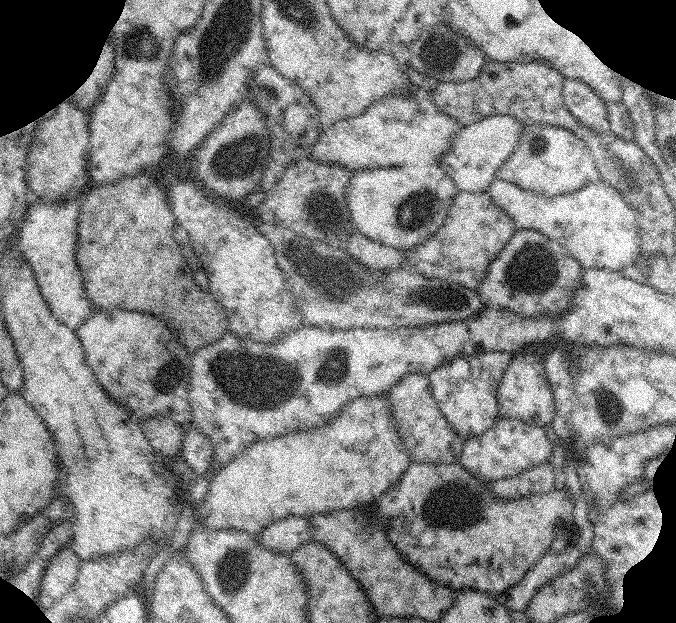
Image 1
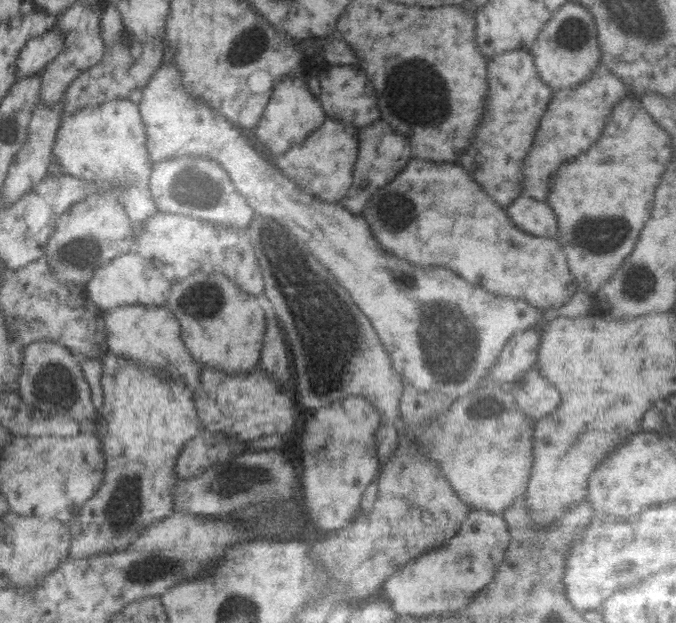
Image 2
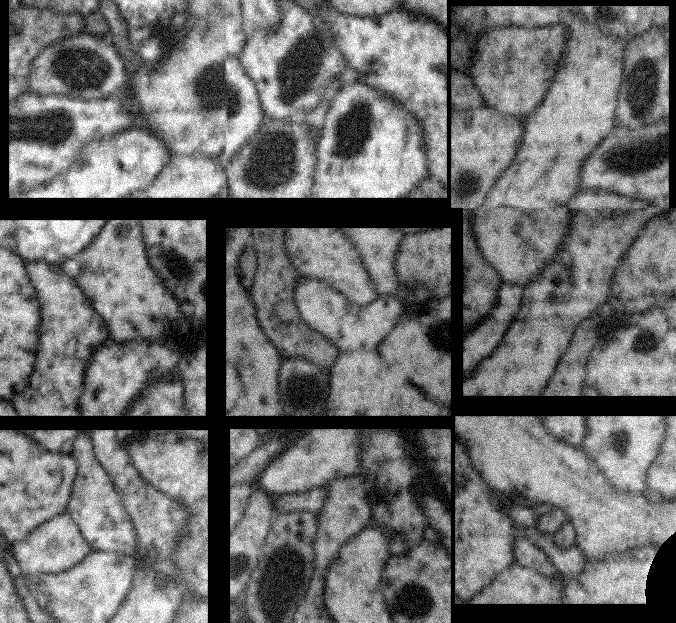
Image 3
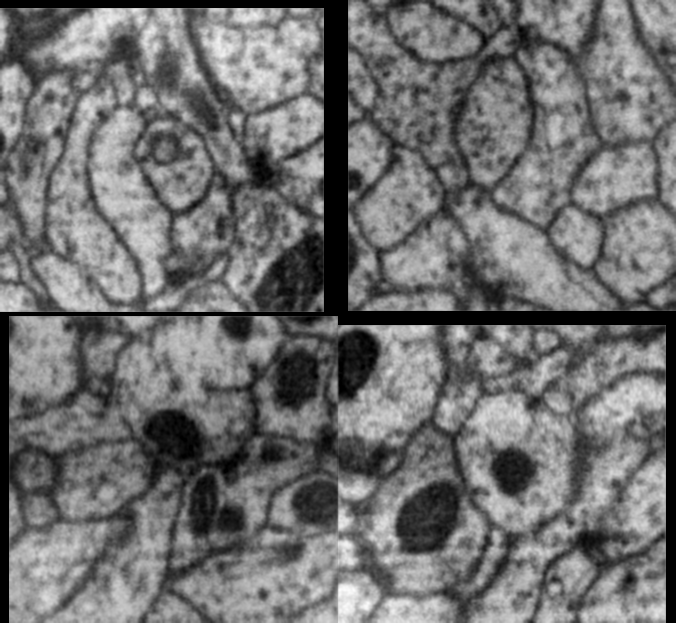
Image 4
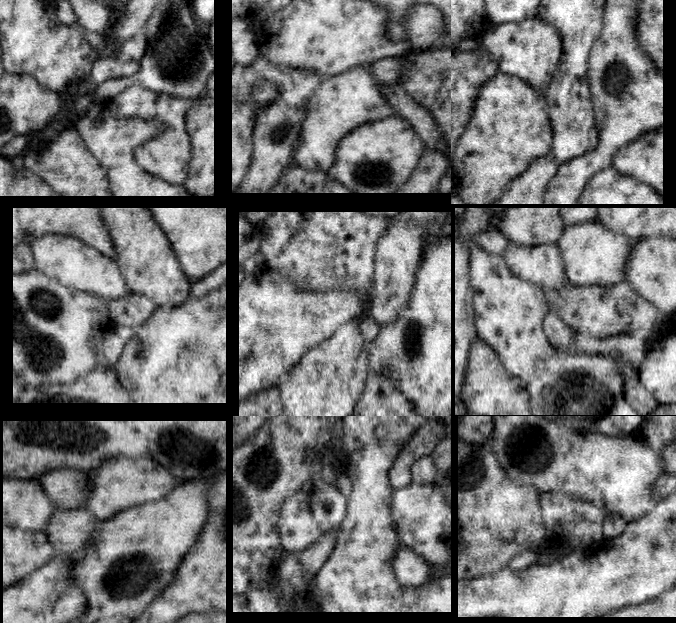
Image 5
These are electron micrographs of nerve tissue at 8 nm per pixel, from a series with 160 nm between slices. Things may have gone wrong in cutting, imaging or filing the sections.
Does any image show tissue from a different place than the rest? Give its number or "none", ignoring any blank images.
none

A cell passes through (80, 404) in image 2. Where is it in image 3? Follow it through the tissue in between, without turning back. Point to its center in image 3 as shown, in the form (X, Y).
(304, 386)

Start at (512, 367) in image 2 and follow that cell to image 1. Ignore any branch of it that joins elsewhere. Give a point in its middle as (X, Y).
(195, 451)

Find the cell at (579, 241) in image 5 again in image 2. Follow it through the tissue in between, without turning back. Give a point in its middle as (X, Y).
(536, 218)

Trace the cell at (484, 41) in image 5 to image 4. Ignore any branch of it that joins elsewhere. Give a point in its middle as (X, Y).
(540, 186)

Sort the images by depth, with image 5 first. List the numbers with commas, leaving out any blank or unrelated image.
5, 4, 3, 1, 2

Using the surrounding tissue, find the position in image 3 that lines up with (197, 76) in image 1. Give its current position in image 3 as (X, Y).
(15, 138)

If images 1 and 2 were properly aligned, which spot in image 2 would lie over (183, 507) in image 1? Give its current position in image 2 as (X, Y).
(587, 322)

